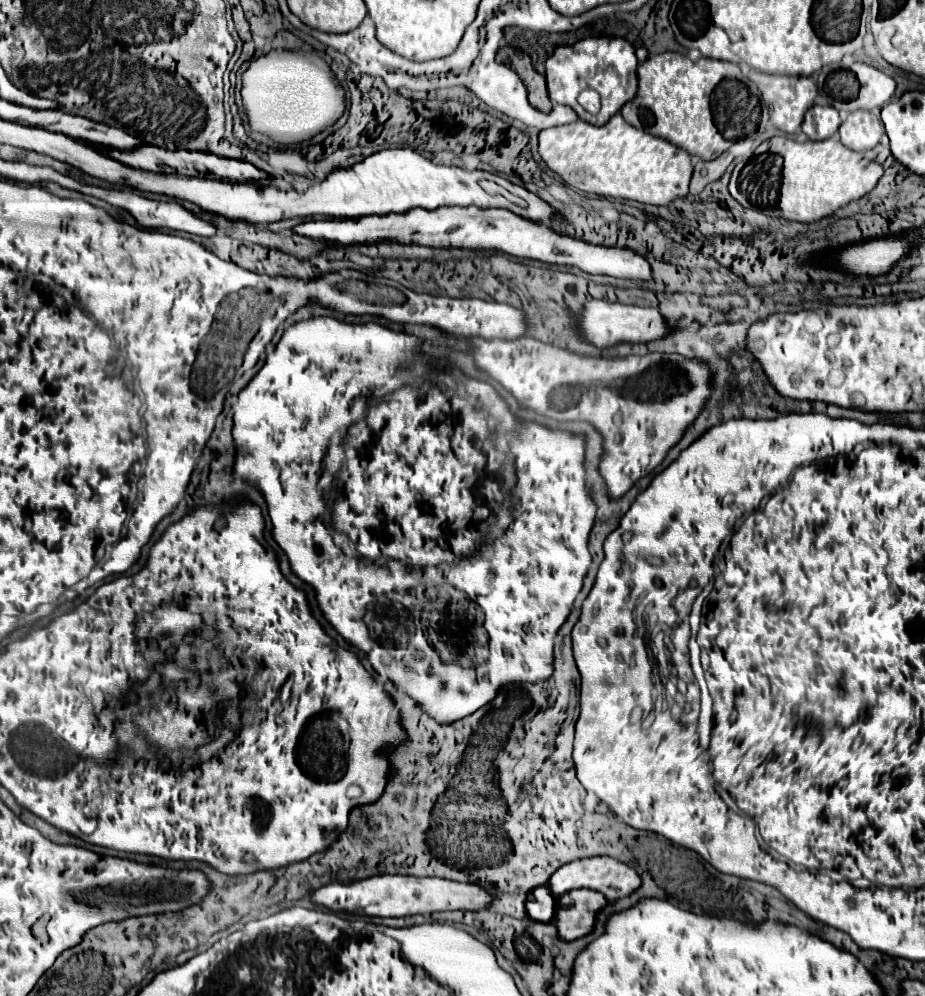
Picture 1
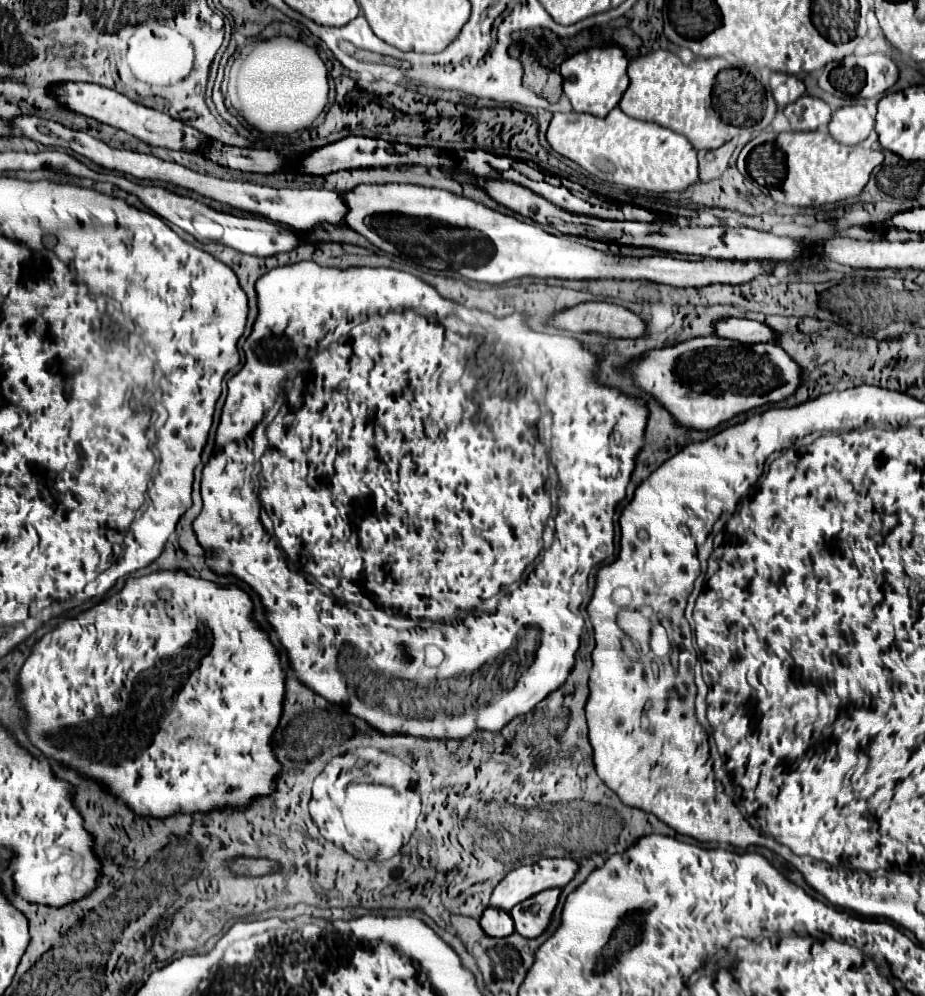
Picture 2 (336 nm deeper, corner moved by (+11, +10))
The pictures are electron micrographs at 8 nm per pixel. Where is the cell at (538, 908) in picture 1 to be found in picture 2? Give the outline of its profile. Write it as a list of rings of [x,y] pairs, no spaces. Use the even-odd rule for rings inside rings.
[[[487,908],[479,920],[479,926],[491,938],[505,938],[515,932],[511,916],[497,908]]]

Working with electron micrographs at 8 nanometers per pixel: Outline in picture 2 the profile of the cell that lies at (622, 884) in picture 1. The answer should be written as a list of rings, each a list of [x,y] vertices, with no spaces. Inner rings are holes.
[[[543,858],[531,866],[511,870],[493,890],[491,906],[509,912],[515,904],[547,888],[563,888],[577,872],[577,862],[567,858]]]

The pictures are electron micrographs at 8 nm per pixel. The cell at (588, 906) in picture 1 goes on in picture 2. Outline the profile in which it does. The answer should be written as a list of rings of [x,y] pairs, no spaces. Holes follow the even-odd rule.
[[[559,888],[545,890],[545,894],[537,894],[537,898],[529,898],[529,902],[521,902],[521,906],[515,906],[509,912],[515,922],[515,932],[525,938],[537,938],[547,928],[559,894]]]

